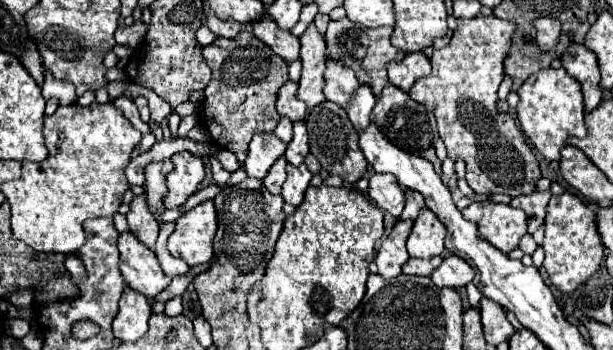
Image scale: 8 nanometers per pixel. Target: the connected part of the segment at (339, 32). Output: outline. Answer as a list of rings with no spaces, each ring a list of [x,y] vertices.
[[[347,17],[337,19],[337,21],[329,21],[329,29],[325,33],[325,41],[327,41],[327,53],[339,61],[343,61],[343,65],[351,67],[359,79],[359,83],[367,83],[373,93],[379,97],[383,87],[389,85],[387,79],[387,63],[389,61],[401,61],[405,57],[403,51],[395,49],[389,41],[393,33],[393,27],[379,27],[379,29],[365,29],[359,27],[355,23],[351,23]]]

